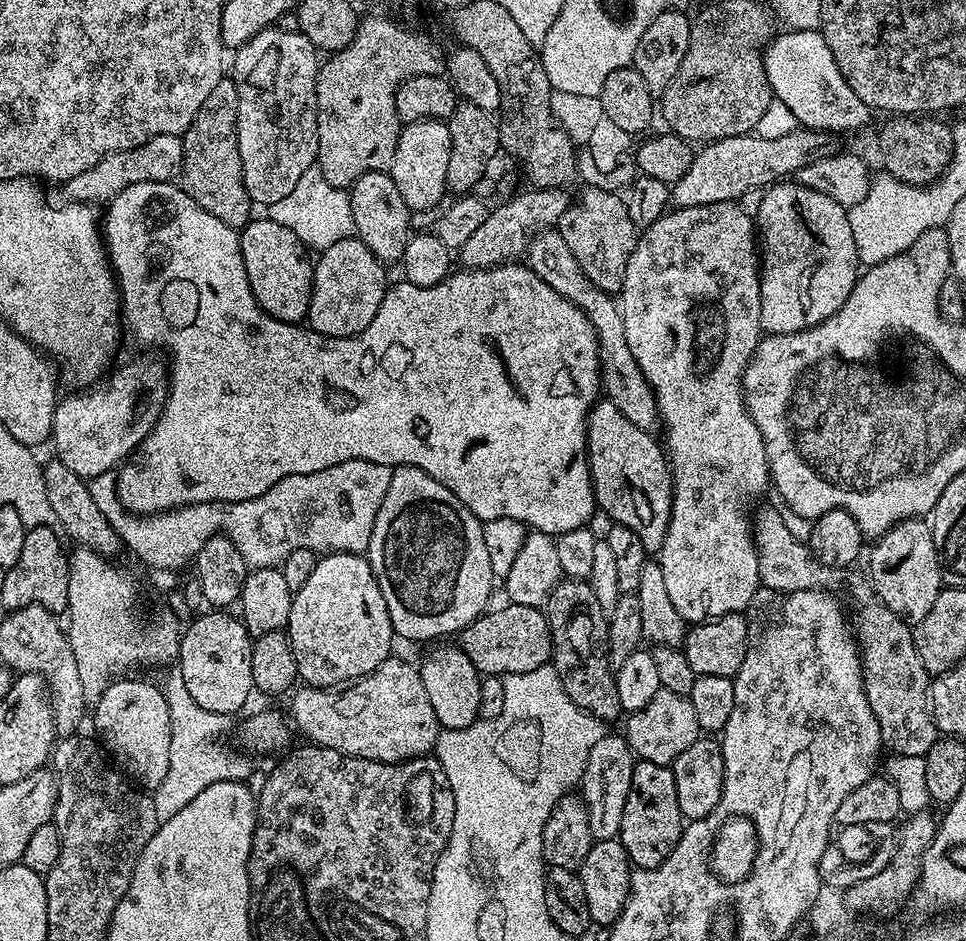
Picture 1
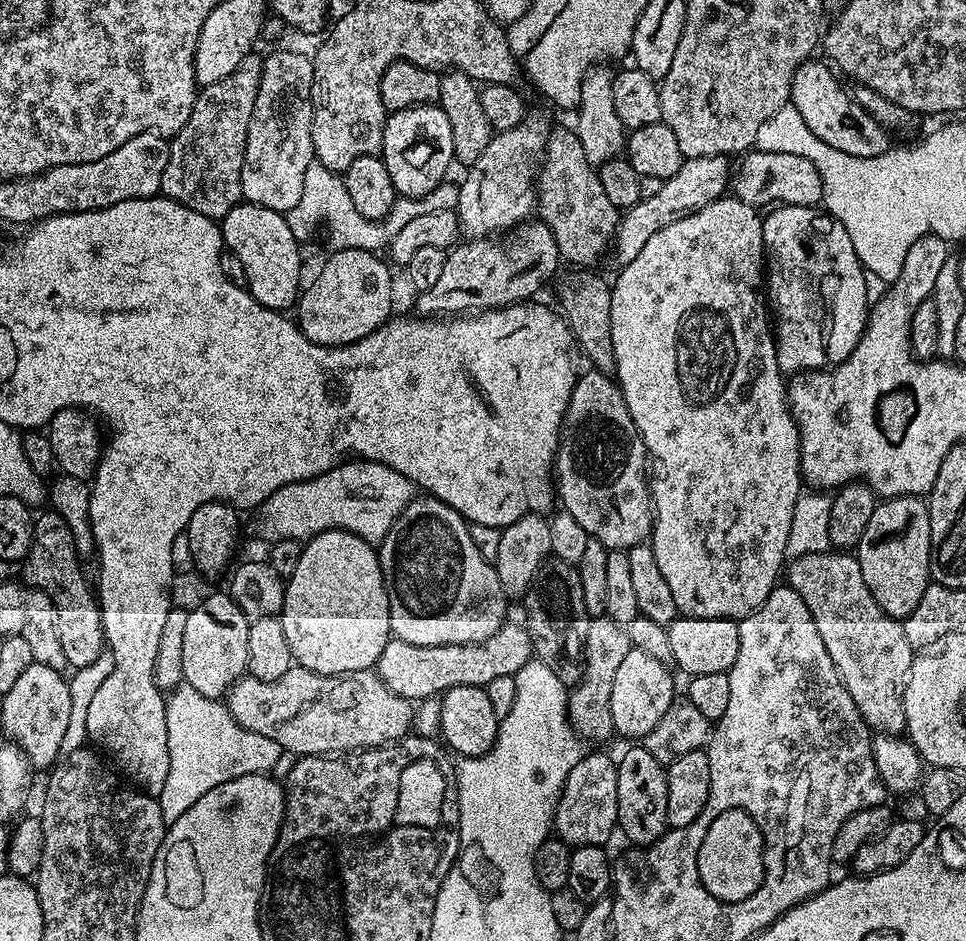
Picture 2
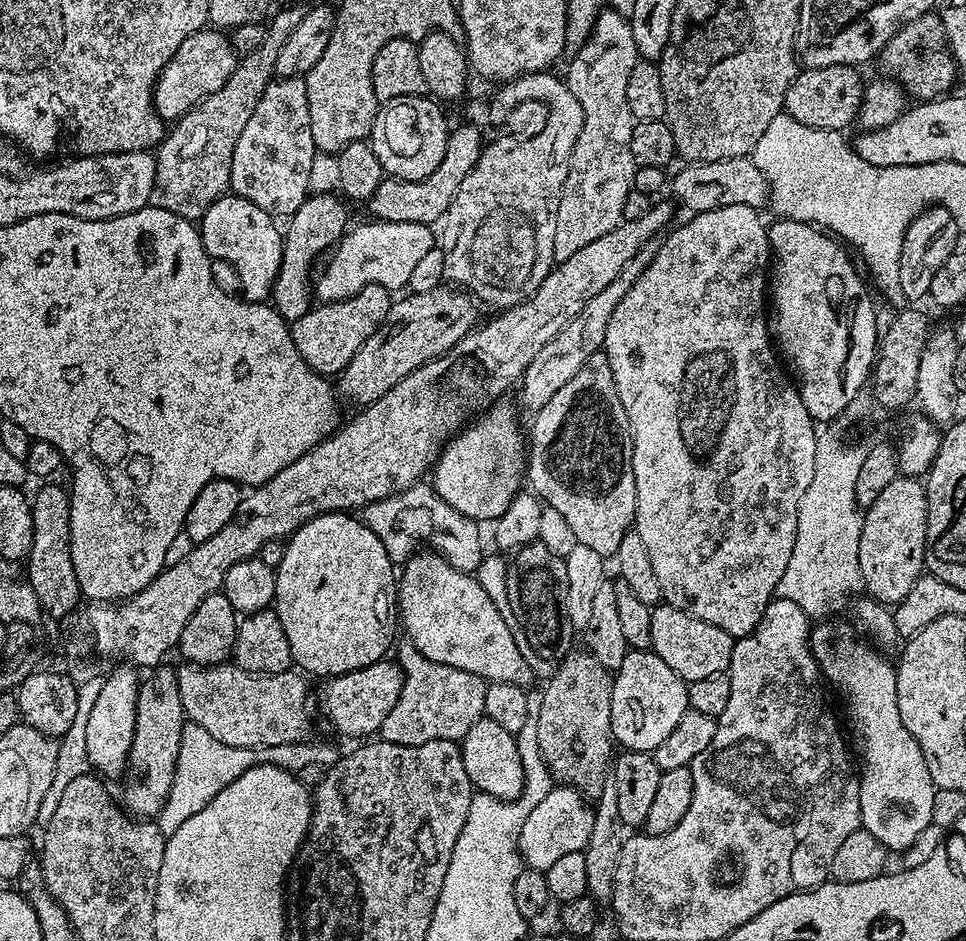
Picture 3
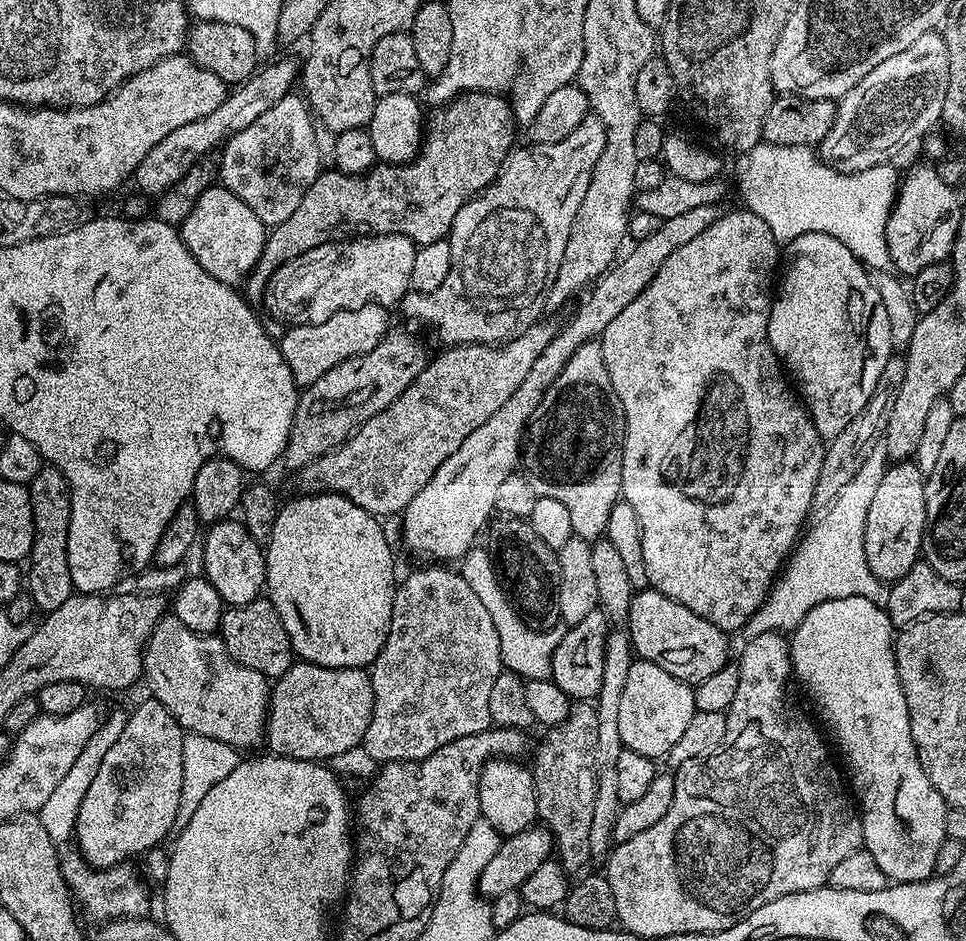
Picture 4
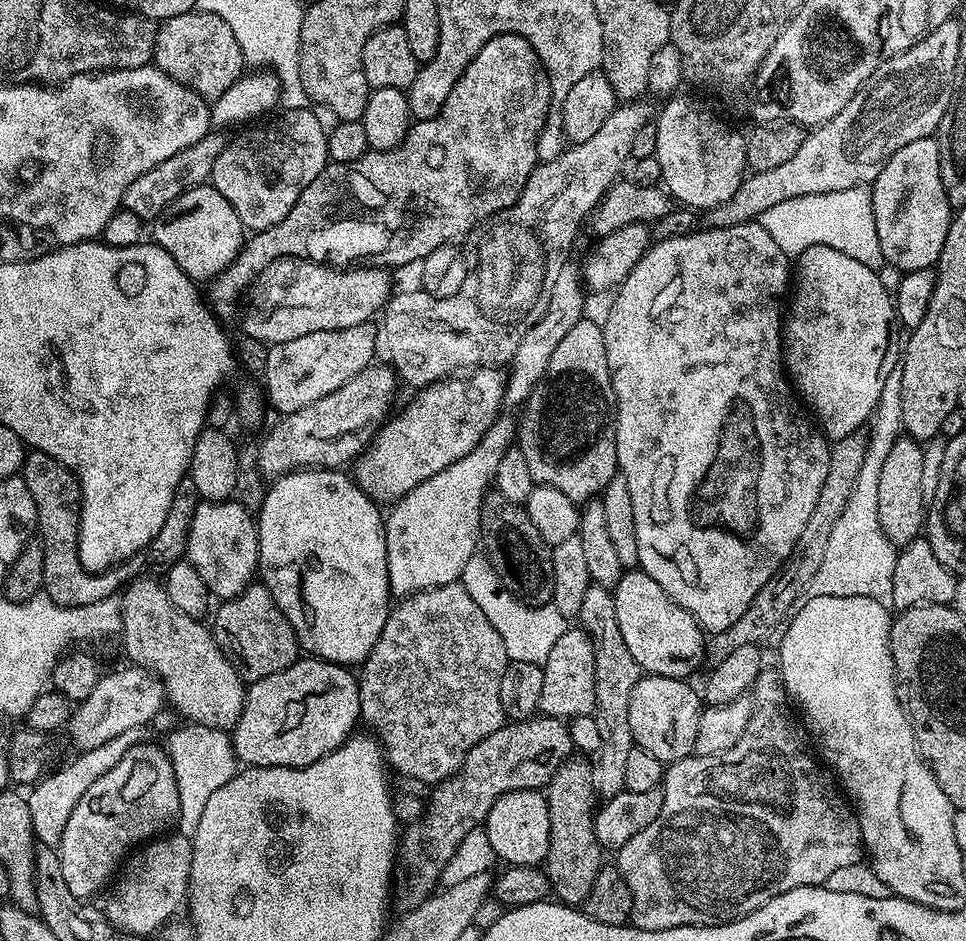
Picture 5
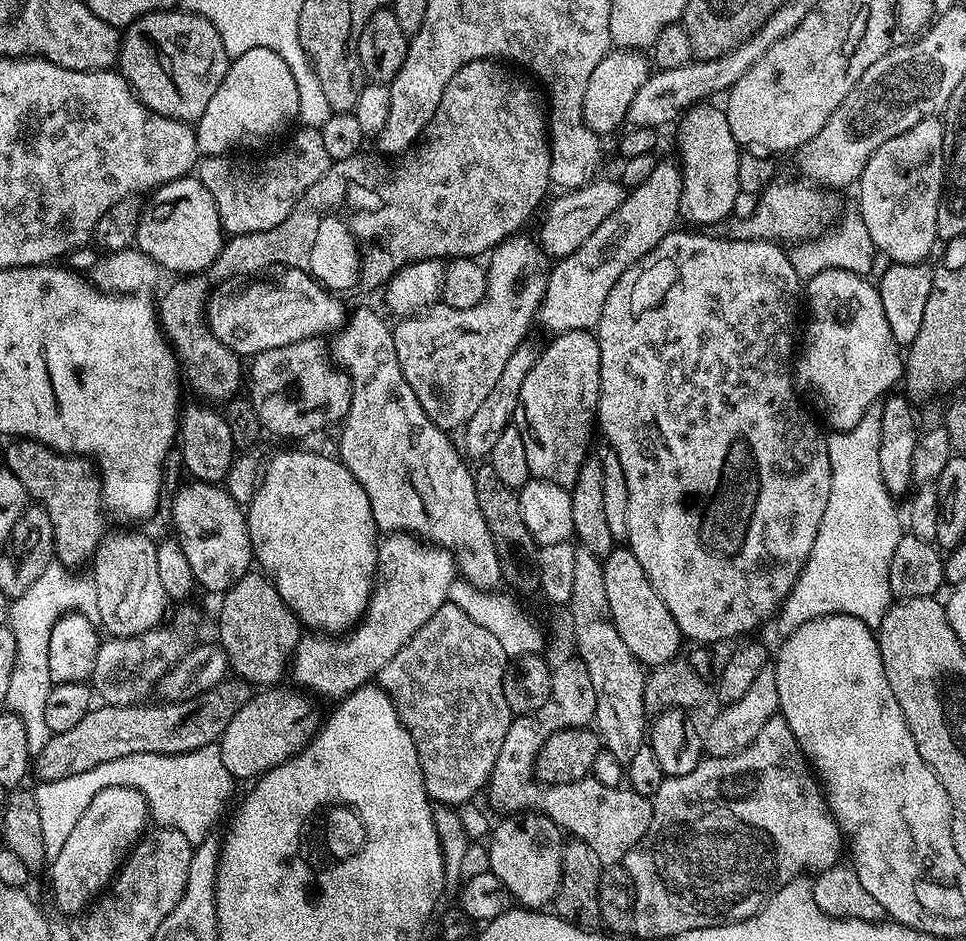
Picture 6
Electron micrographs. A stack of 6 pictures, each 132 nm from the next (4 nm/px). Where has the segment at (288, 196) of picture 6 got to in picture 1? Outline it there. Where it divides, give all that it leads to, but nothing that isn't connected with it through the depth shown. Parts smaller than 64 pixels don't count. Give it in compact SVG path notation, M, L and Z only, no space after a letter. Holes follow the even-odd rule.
M278 27L267 28L258 34L254 34L254 38L250 38L250 42L246 42L241 48L235 49L233 58L230 60L230 76L236 81L236 89L238 90L238 122L236 123L236 133L238 134L238 150L242 158L242 178L246 186L246 194L250 194L253 205L267 206L274 202L279 202L290 194L290 190L298 183L298 178L305 174L311 166L317 163L316 155L318 154L318 114L316 113L316 76L320 73L321 61L316 60L318 57L318 49L306 39L300 32L287 32Z

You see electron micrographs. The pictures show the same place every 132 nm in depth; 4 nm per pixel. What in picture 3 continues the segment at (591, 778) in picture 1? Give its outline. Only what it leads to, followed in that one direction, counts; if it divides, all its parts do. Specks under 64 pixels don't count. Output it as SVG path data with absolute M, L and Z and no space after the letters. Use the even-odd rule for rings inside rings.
M554 786L534 810L530 810L526 822L519 832L519 846L517 851L521 861L529 868L547 873L558 858L565 854L583 852L590 842L590 830L594 830L596 813L590 807L589 801L581 796L575 788Z

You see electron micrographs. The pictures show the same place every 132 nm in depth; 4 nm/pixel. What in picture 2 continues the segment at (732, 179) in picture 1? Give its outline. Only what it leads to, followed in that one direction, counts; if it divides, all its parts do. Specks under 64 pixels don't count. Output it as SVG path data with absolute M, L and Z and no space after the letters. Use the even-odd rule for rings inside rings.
M707 156L706 158L690 158L674 174L674 178L665 180L662 190L647 193L635 205L627 209L620 217L620 227L616 230L614 253L617 265L623 266L634 261L639 250L645 246L658 230L671 226L678 219L686 218L704 207L710 206L729 191L730 160L727 156Z

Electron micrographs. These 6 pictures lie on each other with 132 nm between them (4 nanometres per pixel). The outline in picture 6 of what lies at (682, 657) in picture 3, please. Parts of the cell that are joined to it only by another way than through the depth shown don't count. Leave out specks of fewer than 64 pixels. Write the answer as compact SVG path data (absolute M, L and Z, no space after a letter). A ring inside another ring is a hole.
M613 547L609 556L603 557L602 563L610 614L618 634L622 634L622 642L626 642L626 650L630 650L630 654L634 654L634 658L645 666L675 660L682 647L680 627L678 622L674 622L670 610L666 610L666 602L662 602L654 586L650 586L650 578L646 578L646 570L642 570L638 558L634 558L632 549Z

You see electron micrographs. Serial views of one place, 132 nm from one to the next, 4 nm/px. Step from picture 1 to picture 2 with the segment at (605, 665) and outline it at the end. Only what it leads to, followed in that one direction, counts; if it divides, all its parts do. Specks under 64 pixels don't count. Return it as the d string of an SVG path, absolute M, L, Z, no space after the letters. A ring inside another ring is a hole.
M549 558L537 570L532 587L522 597L526 627L532 639L533 653L558 674L566 686L575 686L582 671L582 641L590 619L584 609L580 570L565 560Z

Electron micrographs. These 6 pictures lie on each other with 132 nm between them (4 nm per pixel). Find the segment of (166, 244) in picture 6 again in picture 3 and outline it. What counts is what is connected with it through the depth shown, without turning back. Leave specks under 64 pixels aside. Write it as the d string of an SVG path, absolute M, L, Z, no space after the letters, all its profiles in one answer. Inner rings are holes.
M235 194L219 196L198 221L204 249L213 261L221 260L236 271L243 299L264 302L272 295L284 254L282 228L276 224L279 223L273 216L266 214L266 210Z

